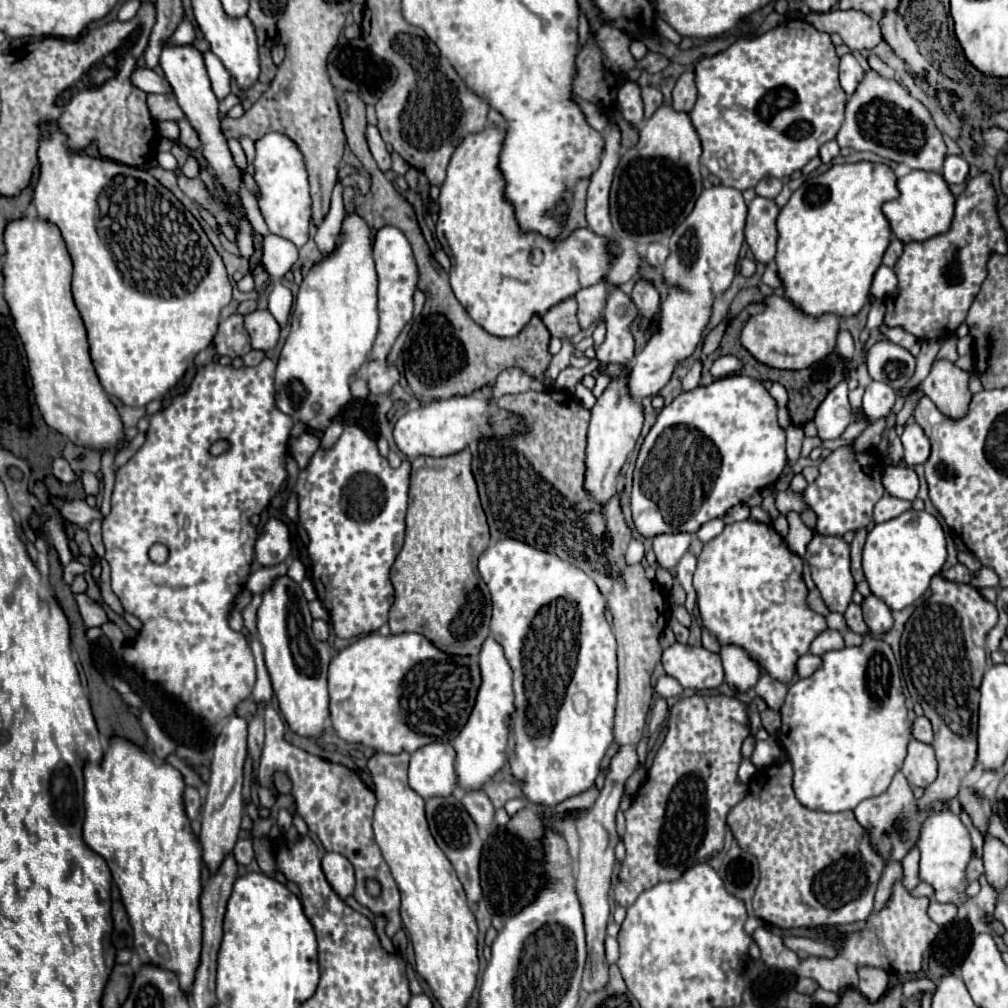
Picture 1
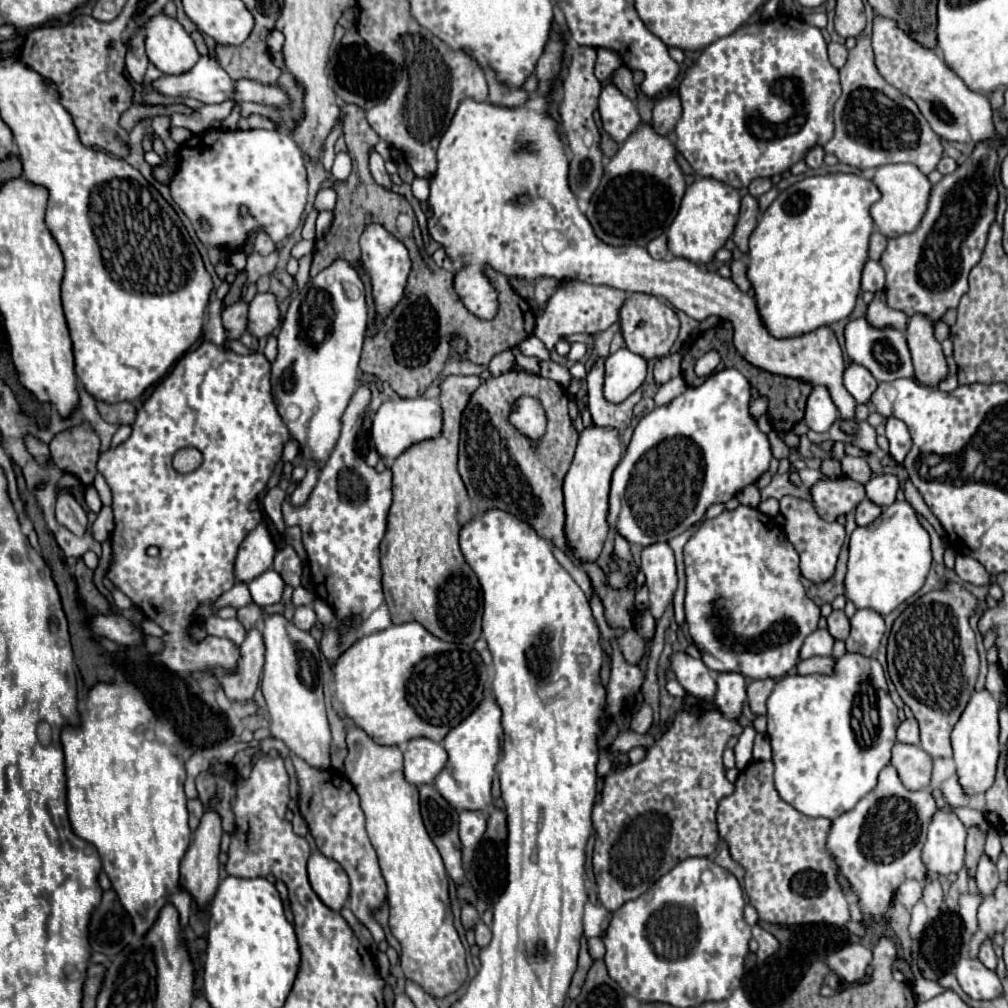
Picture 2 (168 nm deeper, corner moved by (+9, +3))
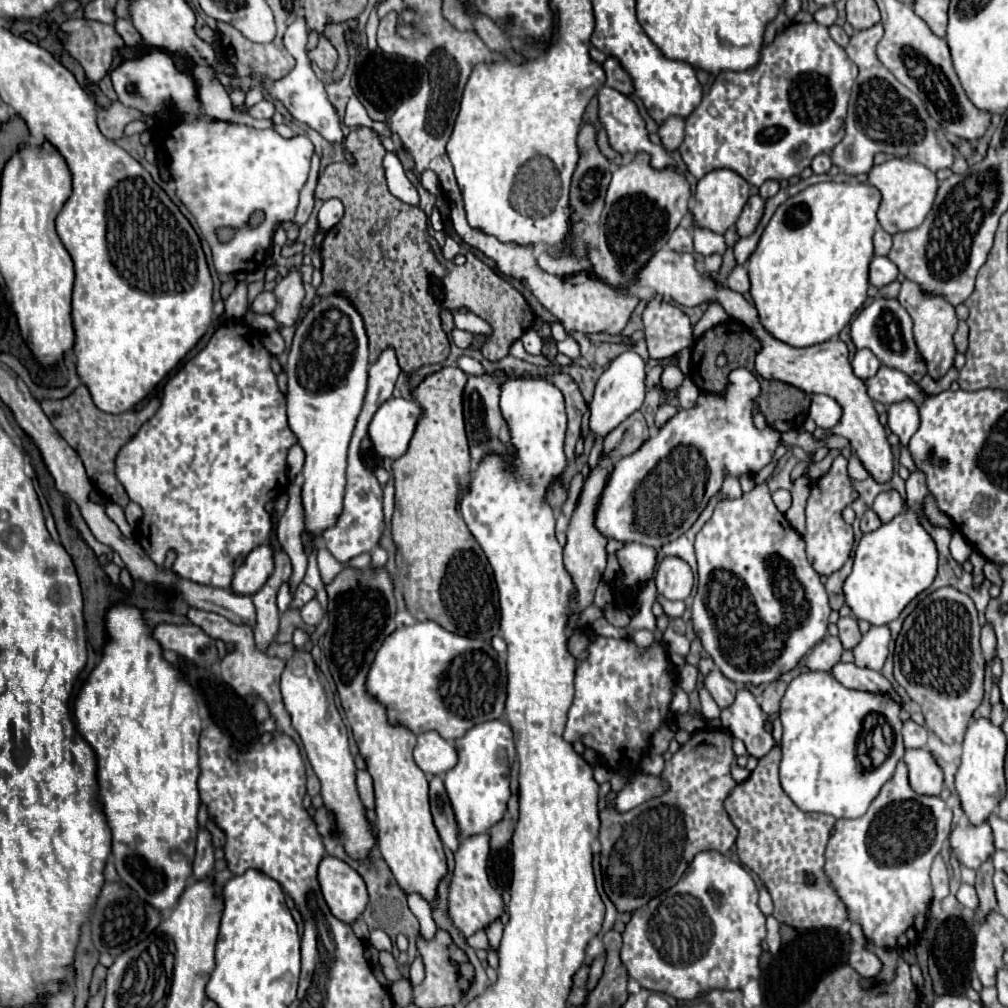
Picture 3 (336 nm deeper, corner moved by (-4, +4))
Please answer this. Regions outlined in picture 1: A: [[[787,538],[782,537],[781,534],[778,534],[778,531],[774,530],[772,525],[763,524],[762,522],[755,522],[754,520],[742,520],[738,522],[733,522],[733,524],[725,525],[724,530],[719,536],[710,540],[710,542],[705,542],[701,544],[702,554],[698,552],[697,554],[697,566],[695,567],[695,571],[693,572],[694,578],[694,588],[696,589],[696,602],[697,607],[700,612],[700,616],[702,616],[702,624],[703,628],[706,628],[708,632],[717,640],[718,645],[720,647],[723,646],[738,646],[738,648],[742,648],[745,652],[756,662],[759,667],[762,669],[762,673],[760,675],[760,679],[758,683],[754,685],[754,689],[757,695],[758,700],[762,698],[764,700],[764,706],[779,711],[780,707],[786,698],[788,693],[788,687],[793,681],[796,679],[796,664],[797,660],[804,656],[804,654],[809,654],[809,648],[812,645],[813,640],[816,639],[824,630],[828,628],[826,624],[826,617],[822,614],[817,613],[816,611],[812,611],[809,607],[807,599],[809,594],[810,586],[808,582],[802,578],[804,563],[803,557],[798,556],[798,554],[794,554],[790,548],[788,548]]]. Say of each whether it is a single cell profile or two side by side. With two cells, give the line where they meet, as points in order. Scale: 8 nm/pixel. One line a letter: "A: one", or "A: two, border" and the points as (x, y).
A: two, border (762, 672), (767, 672), (772, 677), (788, 685)

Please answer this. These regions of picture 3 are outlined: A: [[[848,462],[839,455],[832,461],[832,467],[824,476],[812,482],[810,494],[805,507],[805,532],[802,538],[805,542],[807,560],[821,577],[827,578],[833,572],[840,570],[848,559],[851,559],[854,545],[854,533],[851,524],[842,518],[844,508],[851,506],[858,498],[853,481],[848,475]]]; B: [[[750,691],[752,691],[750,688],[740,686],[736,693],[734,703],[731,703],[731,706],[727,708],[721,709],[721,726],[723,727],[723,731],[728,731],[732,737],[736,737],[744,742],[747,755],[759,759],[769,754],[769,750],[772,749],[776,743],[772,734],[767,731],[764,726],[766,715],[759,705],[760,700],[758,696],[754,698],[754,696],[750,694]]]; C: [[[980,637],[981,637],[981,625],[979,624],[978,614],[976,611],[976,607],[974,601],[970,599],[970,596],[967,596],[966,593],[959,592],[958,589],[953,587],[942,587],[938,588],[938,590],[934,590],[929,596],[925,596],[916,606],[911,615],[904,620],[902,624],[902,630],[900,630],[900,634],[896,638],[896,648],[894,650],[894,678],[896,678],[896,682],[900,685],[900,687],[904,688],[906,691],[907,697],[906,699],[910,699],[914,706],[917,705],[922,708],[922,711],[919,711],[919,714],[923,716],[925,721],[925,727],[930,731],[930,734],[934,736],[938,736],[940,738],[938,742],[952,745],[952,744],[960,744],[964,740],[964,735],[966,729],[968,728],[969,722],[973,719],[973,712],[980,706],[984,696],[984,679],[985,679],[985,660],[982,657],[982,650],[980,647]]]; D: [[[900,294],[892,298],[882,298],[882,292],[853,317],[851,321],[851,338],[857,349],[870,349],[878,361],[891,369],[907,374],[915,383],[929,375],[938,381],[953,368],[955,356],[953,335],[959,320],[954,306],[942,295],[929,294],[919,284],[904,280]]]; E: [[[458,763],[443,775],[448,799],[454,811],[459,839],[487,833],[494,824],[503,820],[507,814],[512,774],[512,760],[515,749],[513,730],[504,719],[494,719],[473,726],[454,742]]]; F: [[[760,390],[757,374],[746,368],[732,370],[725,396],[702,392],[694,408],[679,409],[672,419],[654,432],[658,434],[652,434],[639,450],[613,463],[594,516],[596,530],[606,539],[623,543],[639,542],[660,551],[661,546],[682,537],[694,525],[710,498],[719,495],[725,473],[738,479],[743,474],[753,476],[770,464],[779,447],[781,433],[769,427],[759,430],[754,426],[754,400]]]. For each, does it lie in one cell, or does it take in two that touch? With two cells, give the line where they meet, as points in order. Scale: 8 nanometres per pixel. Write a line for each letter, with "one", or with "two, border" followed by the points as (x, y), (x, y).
A: one
B: one
C: one
D: two, border (895, 295), (897, 301), (912, 320), (913, 340), (927, 374)
E: one
F: one

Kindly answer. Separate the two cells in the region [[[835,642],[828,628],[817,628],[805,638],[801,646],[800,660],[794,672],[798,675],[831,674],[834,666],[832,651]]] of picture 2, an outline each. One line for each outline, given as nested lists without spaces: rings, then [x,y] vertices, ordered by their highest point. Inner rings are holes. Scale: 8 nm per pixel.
[[[817,628],[805,638],[805,642],[801,646],[800,660],[816,656],[832,656],[835,642],[836,640],[830,635],[828,628]]]
[[[816,656],[798,660],[795,673],[798,675],[831,674],[834,666],[833,656]]]

